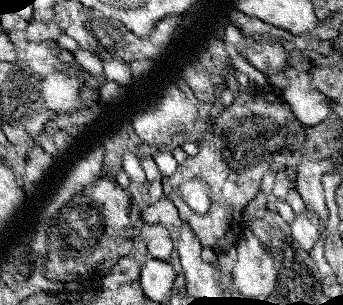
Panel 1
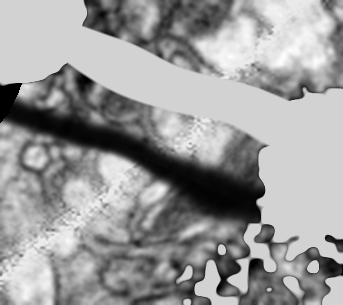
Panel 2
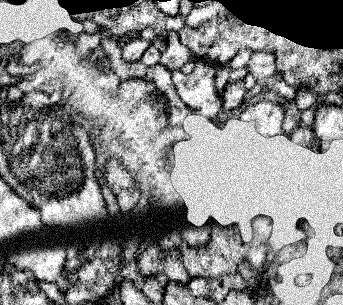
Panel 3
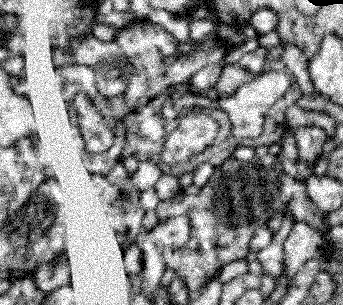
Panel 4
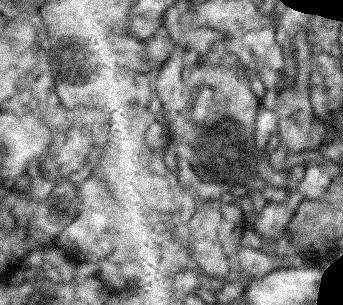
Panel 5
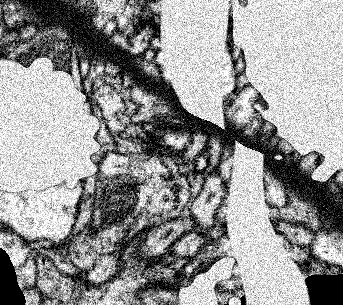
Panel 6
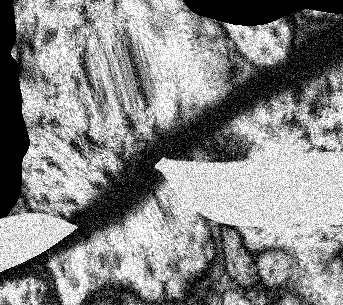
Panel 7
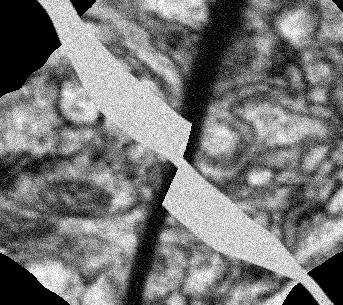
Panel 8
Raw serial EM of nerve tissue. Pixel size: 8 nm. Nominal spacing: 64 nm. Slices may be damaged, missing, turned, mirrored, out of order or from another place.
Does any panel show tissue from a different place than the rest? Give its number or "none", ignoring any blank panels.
7

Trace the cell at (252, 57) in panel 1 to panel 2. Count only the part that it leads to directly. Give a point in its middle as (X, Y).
(124, 274)

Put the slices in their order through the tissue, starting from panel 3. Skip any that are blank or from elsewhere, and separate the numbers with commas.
3, 2, 6, 5, 4, 8, 1

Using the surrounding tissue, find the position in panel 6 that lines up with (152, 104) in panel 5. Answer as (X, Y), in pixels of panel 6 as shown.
(192, 189)

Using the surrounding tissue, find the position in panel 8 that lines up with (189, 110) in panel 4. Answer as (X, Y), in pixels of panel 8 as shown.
(225, 163)

